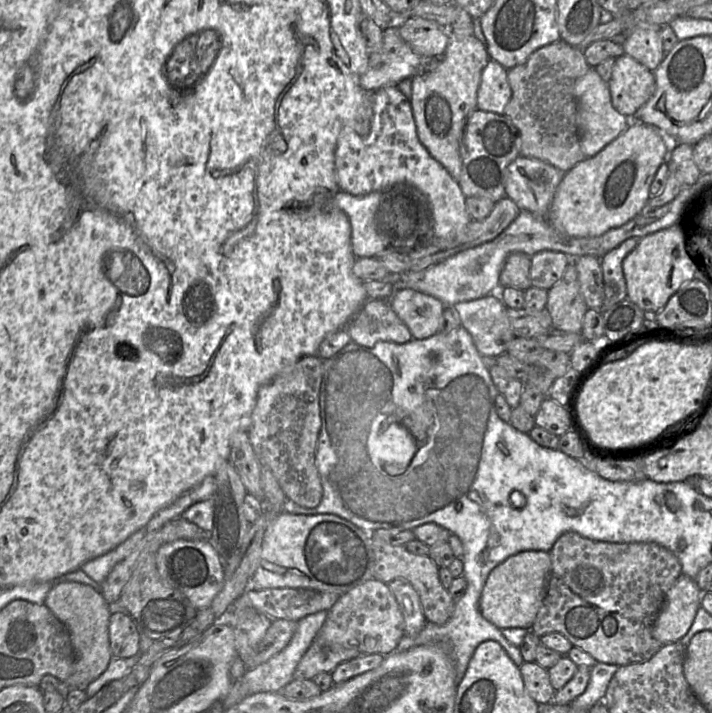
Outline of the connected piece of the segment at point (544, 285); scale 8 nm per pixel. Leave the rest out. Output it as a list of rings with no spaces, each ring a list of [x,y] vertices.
[[[544,250],[530,257],[531,286],[549,290],[562,277],[570,258],[556,251]]]

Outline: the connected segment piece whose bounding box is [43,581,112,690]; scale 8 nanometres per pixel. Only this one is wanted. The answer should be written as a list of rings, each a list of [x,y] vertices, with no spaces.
[[[74,581],[57,583],[47,594],[43,603],[67,628],[75,654],[74,668],[71,676],[65,681],[71,688],[85,690],[86,687],[107,668],[112,652],[109,640],[109,620],[112,606],[109,605],[99,589]]]

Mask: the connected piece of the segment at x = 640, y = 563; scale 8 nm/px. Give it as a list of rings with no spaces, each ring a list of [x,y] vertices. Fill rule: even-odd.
[[[572,531],[563,533],[549,551],[551,557],[551,571],[548,578],[547,592],[543,603],[536,615],[530,631],[541,637],[545,634],[558,632],[566,637],[573,646],[590,654],[596,662],[625,666],[649,660],[663,645],[652,636],[654,621],[662,607],[665,596],[677,578],[682,574],[681,565],[676,555],[667,548],[656,543],[613,543],[594,541]]]

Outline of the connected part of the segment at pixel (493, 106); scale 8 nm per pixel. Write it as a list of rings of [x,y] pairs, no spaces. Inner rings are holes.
[[[490,59],[487,62],[481,73],[476,109],[503,114],[512,95],[507,72],[496,61]]]

